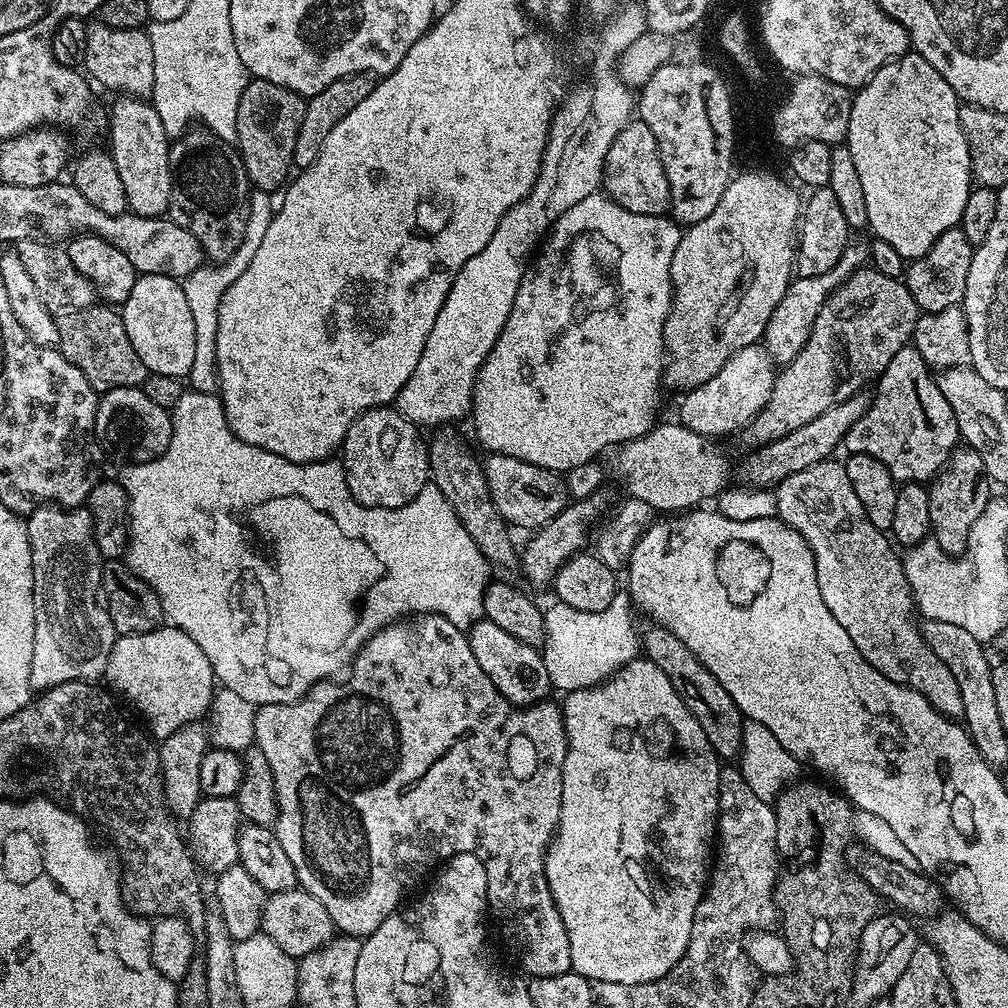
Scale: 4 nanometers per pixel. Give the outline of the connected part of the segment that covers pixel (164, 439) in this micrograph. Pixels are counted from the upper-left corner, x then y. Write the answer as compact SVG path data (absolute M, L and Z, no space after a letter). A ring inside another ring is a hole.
M143 387L115 388L99 397L96 405L95 434L101 445L109 449L117 448L118 451L133 456L133 461L153 460L170 446L172 417L169 409L154 406L154 402L146 398Z

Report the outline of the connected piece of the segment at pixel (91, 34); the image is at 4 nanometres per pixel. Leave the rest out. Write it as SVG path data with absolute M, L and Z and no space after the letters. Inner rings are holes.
M96 22L88 30L82 68L93 81L96 79L102 87L116 92L112 94L148 98L154 86L154 46L150 46L150 38L144 28L114 30Z

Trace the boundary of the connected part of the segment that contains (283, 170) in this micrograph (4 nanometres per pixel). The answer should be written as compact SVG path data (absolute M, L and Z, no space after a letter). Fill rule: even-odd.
M249 79L242 90L236 119L235 147L253 189L272 194L275 188L285 187L289 179L288 171L294 168L294 146L298 142L305 103L305 97L294 90L286 90L286 86L274 86L274 82L265 80Z

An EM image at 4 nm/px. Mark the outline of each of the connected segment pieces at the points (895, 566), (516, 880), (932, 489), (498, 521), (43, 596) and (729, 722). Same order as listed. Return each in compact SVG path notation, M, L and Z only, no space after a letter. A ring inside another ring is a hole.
M836 458L818 462L814 466L806 466L806 470L798 470L798 474L790 474L780 484L775 485L776 511L779 519L790 525L810 546L816 559L818 574L818 590L822 590L822 602L826 602L826 610L838 618L842 630L850 634L850 642L886 678L899 684L906 684L918 694L922 694L937 708L943 716L963 717L962 690L958 690L958 682L954 682L954 674L946 670L946 662L930 650L924 641L924 633L914 621L900 620L903 616L913 615L914 601L912 591L906 582L906 574L901 557L896 556L897 549L890 543L889 537L880 532L866 518L866 510L862 510L862 502L858 502L858 494L854 494L854 486L850 486L850 474L846 474L843 463Z
M420 614L415 618L404 618L399 622L387 624L385 628L381 628L379 632L375 632L369 640L364 641L359 652L356 653L354 659L351 661L350 669L351 668L352 673L350 673L345 680L340 680L341 678L322 680L320 683L313 686L303 698L296 700L292 704L262 704L256 708L256 717L254 718L254 744L255 747L262 750L262 754L266 754L266 762L270 762L270 774L274 774L274 790L276 791L276 822L274 831L278 838L278 842L282 842L282 850L286 850L286 855L290 857L290 863L293 864L294 870L296 871L299 887L303 888L305 892L314 894L314 898L318 898L318 902L322 902L322 906L326 906L326 910L332 915L332 921L334 921L337 929L339 929L343 935L363 938L369 936L371 932L382 924L387 916L391 916L393 912L401 907L400 899L402 899L428 871L431 873L437 865L447 860L448 857L455 856L457 852L469 852L470 854L474 854L482 862L482 866L486 866L486 878L488 879L488 912L490 913L491 919L492 916L496 919L496 924L500 927L500 936L504 939L505 946L512 951L513 958L529 972L527 975L535 978L538 976L557 976L558 974L571 972L572 959L570 958L570 938L566 934L566 926L562 922L562 914L558 914L558 906L550 894L550 886L546 882L546 874L544 873L544 859L548 853L548 846L552 843L552 837L556 835L556 827L560 821L560 811L562 810L562 774L564 773L564 759L568 753L568 739L566 738L566 726L564 725L564 714L561 705L559 703L548 704L549 702L541 702L538 704L530 704L526 708L517 708L515 704L511 704L511 702L497 690L494 686L494 682L490 682L490 678L486 678L486 670L482 670L482 666L478 666L478 658L474 658L474 650L470 650L465 629L458 627L454 622L450 622L446 617L435 614Z
M957 447L948 459L948 463L931 481L928 488L930 498L930 529L931 539L938 542L938 546L947 556L963 556L968 548L970 530L978 518L982 518L982 510L986 510L990 493L990 481L986 474L986 466L982 466L982 458L972 448Z
M452 426L441 427L433 431L436 433L433 434L432 441L430 439L427 441L431 483L438 490L442 490L454 514L458 514L458 522L462 522L466 534L474 538L478 550L482 550L484 556L493 565L512 564L515 560L517 563L518 548L512 545L512 536L508 533L510 531L508 521L500 513L498 506L494 506L488 483L484 477L484 465L479 459L476 461L471 446L455 432L456 430Z
M41 504L28 513L26 523L34 574L34 642L28 683L33 689L47 690L71 680L99 681L118 633L102 603L102 557L94 542L92 515L84 506L61 508L58 504Z
M658 623L648 627L652 628L646 629L645 632L643 629L642 632L643 655L653 660L662 670L662 674L670 678L670 686L674 686L678 698L686 702L686 710L690 710L690 714L698 718L698 726L702 726L706 738L710 738L710 746L717 756L739 757L746 720L740 715L734 698L726 694L722 682L718 682L718 678L714 678L714 674L710 674L710 670L706 670L706 666L702 666L702 662L698 662L698 658L694 658L694 654L690 654L690 650L686 650L686 646L682 646L682 642L674 638L674 634L670 634L670 630Z

